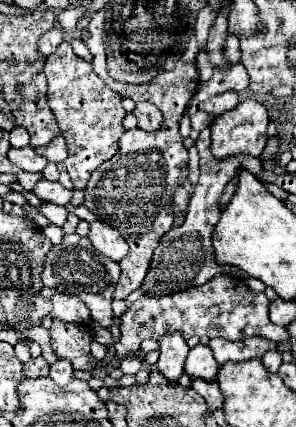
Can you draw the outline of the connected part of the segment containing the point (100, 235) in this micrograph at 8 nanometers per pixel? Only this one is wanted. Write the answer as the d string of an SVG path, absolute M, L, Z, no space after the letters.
M101 221L91 223L91 231L87 237L101 255L105 255L117 263L127 255L127 243L119 235L119 231L115 231L113 227L109 227Z

